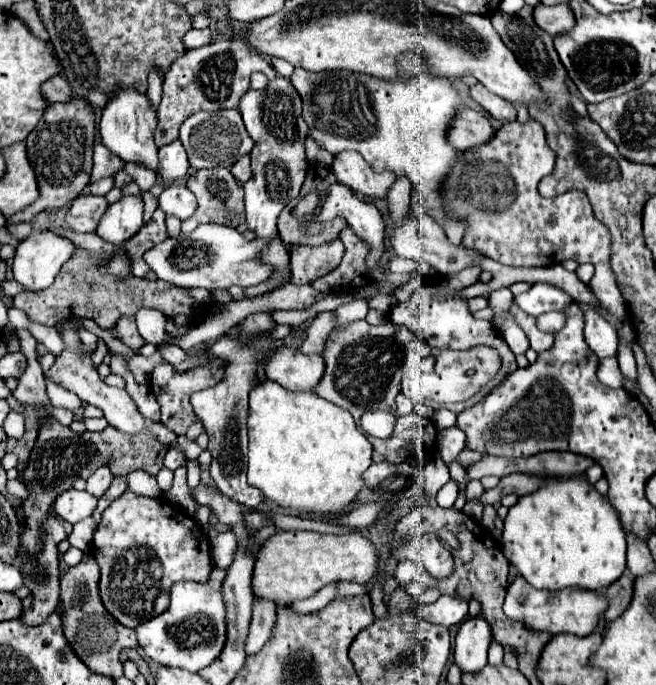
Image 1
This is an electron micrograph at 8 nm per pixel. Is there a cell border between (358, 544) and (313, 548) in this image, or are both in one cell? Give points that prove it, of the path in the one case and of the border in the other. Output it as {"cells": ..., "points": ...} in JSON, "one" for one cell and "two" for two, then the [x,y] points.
{"cells":"one","points":[[334,551]]}

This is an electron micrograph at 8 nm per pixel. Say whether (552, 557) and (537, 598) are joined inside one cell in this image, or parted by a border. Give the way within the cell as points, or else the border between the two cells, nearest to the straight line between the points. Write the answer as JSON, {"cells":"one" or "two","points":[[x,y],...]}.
{"cells":"two","points":[[519,576],[524,577],[536,589],[545,589],[549,592],[560,592],[565,588],[581,588],[582,591],[589,592],[601,591]]}

